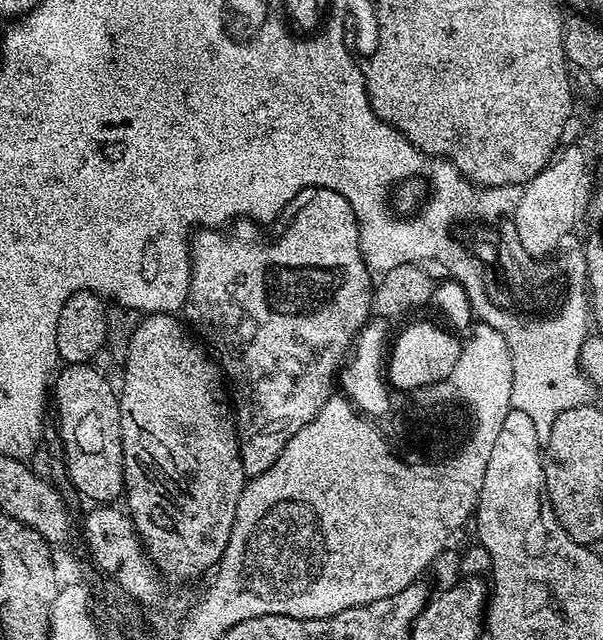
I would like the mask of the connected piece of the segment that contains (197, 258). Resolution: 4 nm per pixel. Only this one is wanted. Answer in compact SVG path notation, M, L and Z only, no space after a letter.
M315 189L310 196L311 198L299 208L298 215L291 220L290 227L275 242L257 242L259 227L249 220L235 221L229 227L230 234L225 234L227 231L222 228L199 229L197 231L199 234L195 233L188 242L190 247L190 287L184 307L184 315L186 314L187 318L185 321L189 323L192 330L192 325L194 325L193 333L205 343L209 353L216 359L221 373L228 379L228 386L232 391L232 414L236 419L238 432L238 451L247 479L255 478L266 472L276 462L280 452L284 452L288 440L292 440L292 436L296 436L296 432L300 432L300 428L304 428L304 424L311 422L320 412L320 408L324 408L324 404L335 393L336 375L347 357L346 349L349 351L355 345L363 326L372 318L372 303L374 301L372 272L366 266L365 260L362 259L360 240L358 239L358 221L348 200L344 200L344 196L340 196L340 192L331 190Z

